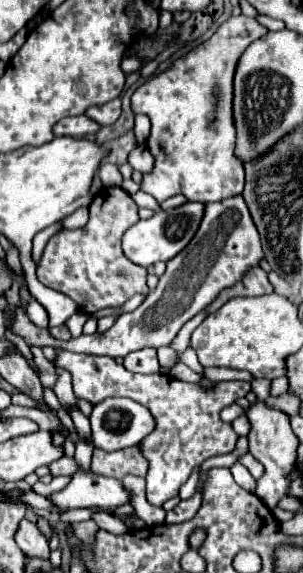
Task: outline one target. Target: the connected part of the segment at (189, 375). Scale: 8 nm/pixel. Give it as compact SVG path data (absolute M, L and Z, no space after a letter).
M178 359L176 361L176 365L170 369L170 375L172 377L178 377L178 379L182 379L182 381L202 381L202 375L198 375L196 371L192 371L188 365L184 365L182 363L182 359Z

